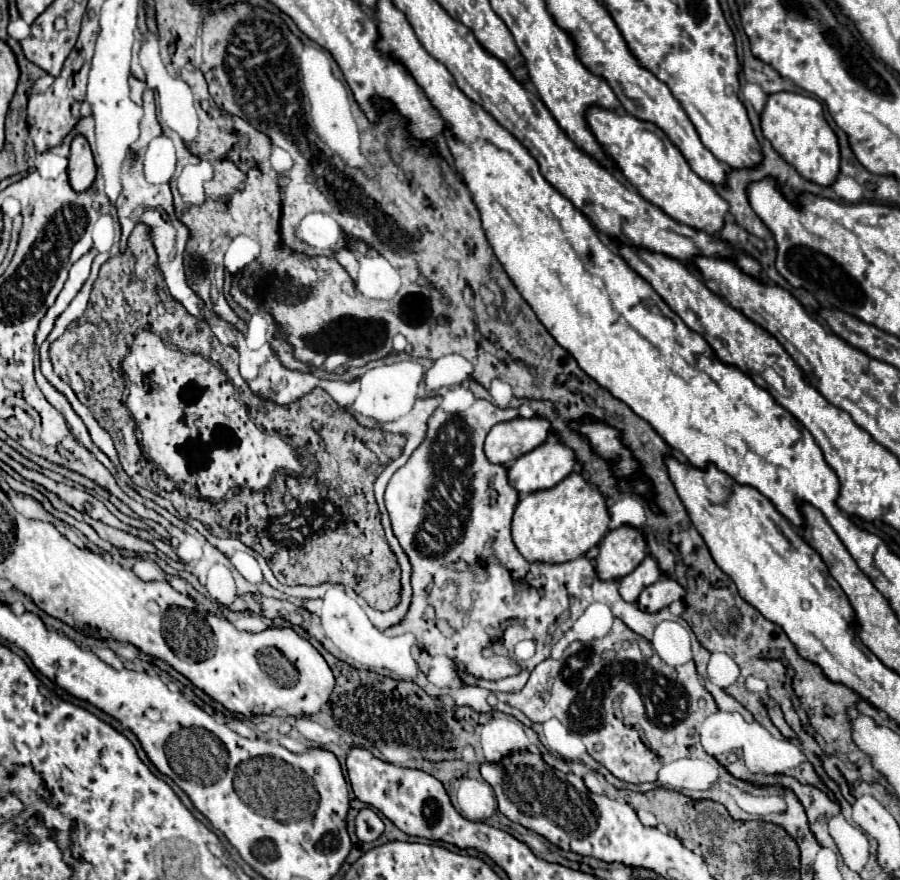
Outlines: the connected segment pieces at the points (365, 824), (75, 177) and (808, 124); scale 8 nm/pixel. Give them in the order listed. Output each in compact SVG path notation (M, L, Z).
M370 807L362 809L356 815L356 835L360 841L374 841L382 835L382 831L384 831L384 823Z
M76 135L74 141L72 141L70 155L68 155L70 185L76 191L84 191L92 185L94 177L96 177L96 165L94 165L90 143L86 141L84 135Z
M772 93L760 113L762 133L774 145L774 149L796 167L796 171L822 187L830 187L840 173L840 147L836 133L824 119L824 109L818 99L802 93Z

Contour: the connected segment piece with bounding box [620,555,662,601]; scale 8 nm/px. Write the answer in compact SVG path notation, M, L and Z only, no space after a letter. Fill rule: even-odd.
M648 555L630 575L620 579L620 595L626 601L636 601L638 595L652 583L656 583L662 577L662 569L658 565L658 561Z

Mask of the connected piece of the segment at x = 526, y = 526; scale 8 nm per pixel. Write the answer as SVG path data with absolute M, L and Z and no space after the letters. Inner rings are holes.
M572 473L552 489L540 489L520 499L512 519L512 539L528 561L562 563L586 555L610 531L606 497L582 473Z

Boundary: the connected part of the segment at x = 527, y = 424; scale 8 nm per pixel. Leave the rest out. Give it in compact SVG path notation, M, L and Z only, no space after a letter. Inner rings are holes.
M516 417L512 421L498 423L490 429L486 437L486 443L484 443L486 457L492 463L510 467L520 455L544 443L550 431L552 431L550 421L542 417L532 417L532 419Z

